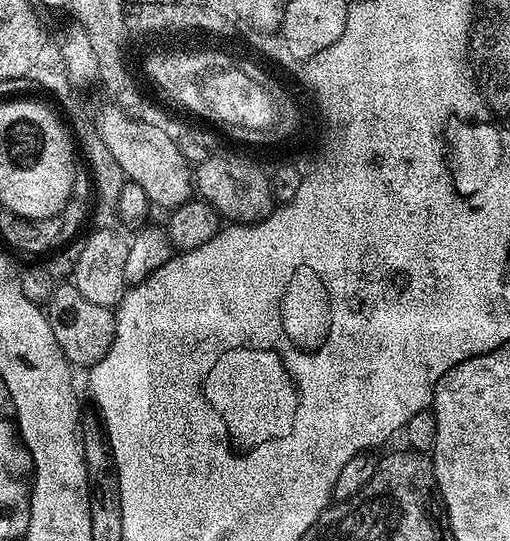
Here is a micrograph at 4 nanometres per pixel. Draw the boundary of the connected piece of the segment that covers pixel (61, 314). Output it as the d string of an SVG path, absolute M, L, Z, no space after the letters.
M57 284L46 302L50 331L54 331L54 339L58 339L58 347L62 347L62 355L68 360L69 366L91 367L104 358L114 343L116 314L112 309L98 307L98 303L90 303L86 295L76 290L75 284L67 284Z

